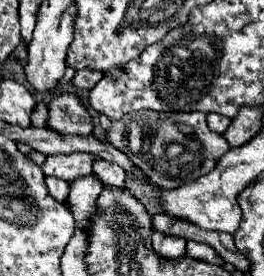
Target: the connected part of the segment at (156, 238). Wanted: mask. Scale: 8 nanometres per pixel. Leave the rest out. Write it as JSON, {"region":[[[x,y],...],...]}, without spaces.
{"region":[[[153,231],[153,251],[167,259],[179,259],[185,255],[185,239],[171,239],[171,235],[159,235]]]}

